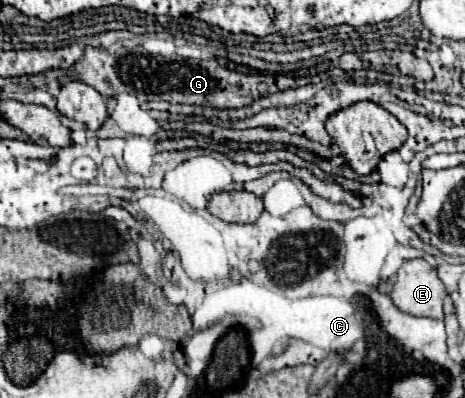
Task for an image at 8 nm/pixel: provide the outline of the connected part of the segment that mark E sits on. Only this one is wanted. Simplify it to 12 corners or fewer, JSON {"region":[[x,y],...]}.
{"region":[[425,259],[403,263],[391,301],[443,319],[445,285]]}

